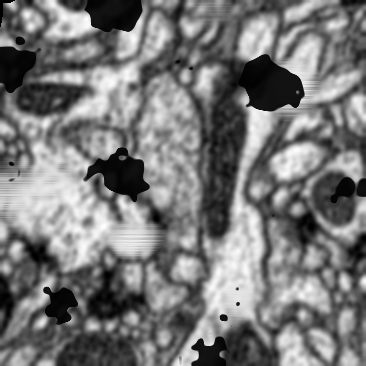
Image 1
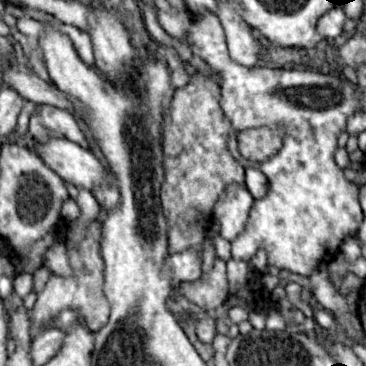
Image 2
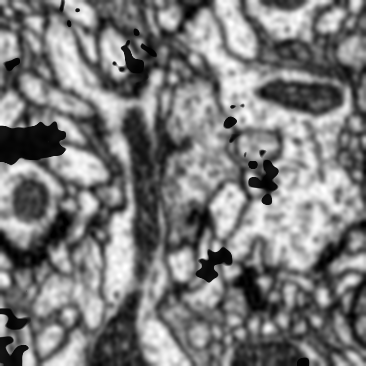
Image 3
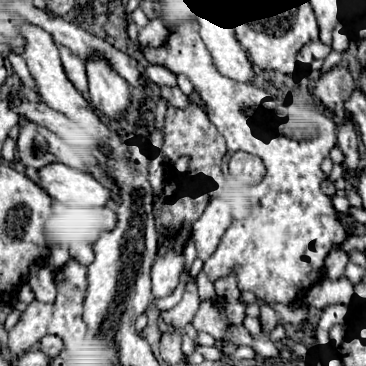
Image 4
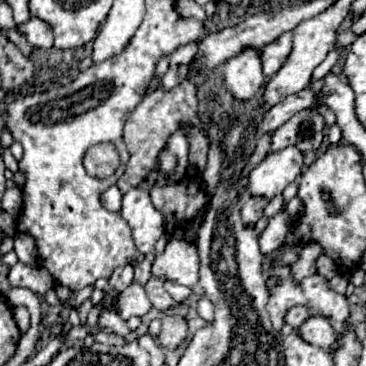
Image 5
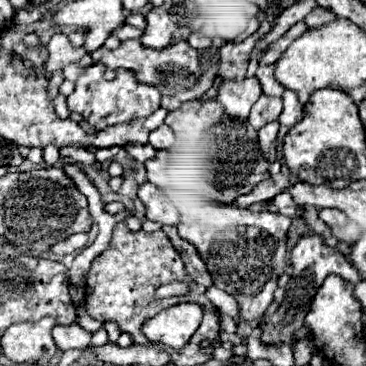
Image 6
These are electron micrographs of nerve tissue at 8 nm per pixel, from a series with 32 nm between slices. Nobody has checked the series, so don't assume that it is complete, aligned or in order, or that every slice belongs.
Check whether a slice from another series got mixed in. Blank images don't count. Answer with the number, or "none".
6

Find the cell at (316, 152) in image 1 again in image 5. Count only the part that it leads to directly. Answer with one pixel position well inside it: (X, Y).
(273, 174)

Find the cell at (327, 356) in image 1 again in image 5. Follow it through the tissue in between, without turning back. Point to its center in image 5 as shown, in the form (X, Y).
(314, 331)

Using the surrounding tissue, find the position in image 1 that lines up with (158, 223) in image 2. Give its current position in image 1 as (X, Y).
(207, 219)

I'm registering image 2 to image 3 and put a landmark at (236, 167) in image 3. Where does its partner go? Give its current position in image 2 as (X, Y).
(238, 167)

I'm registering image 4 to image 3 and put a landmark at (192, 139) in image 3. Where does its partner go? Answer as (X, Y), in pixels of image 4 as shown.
(187, 161)

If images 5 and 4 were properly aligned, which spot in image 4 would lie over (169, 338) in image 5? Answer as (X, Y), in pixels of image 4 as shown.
(173, 353)

